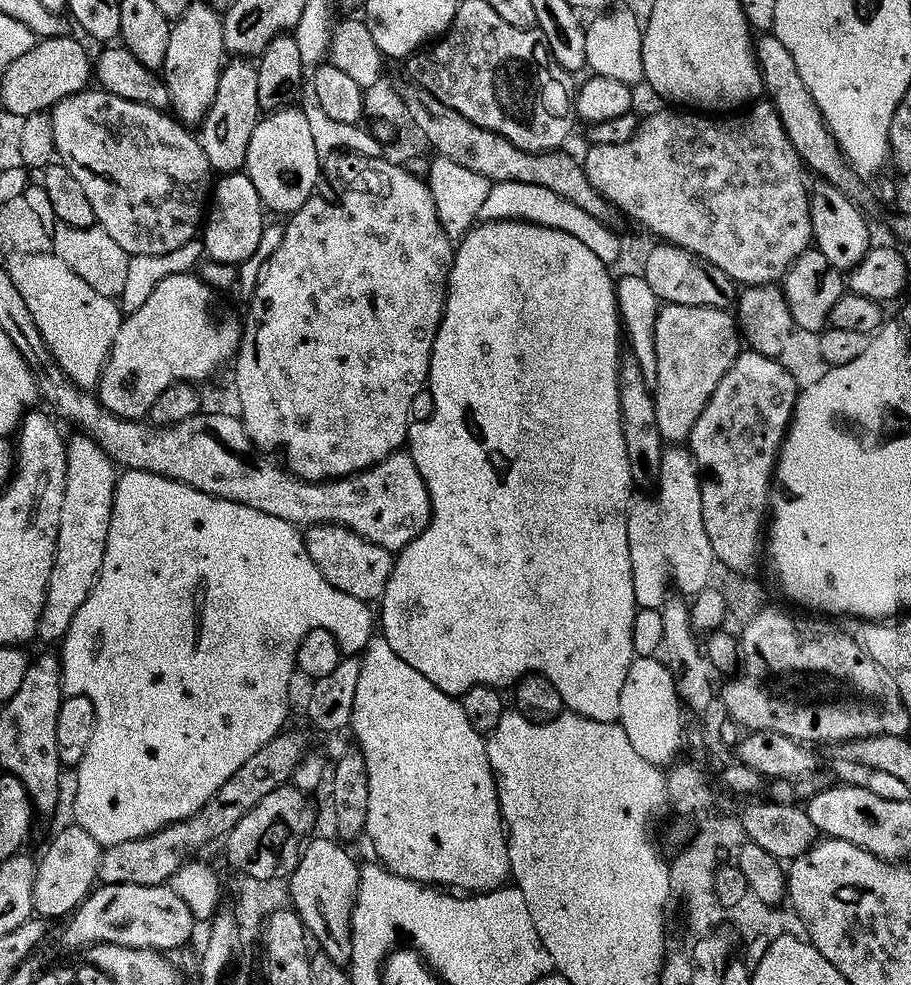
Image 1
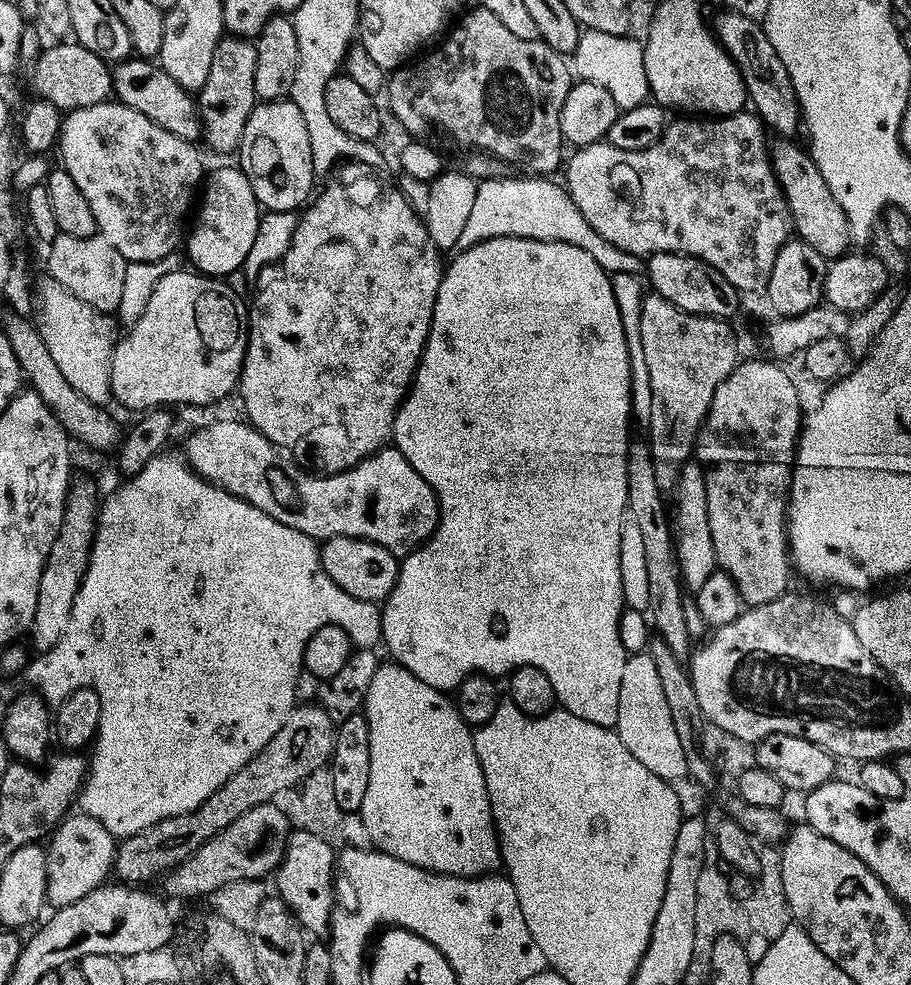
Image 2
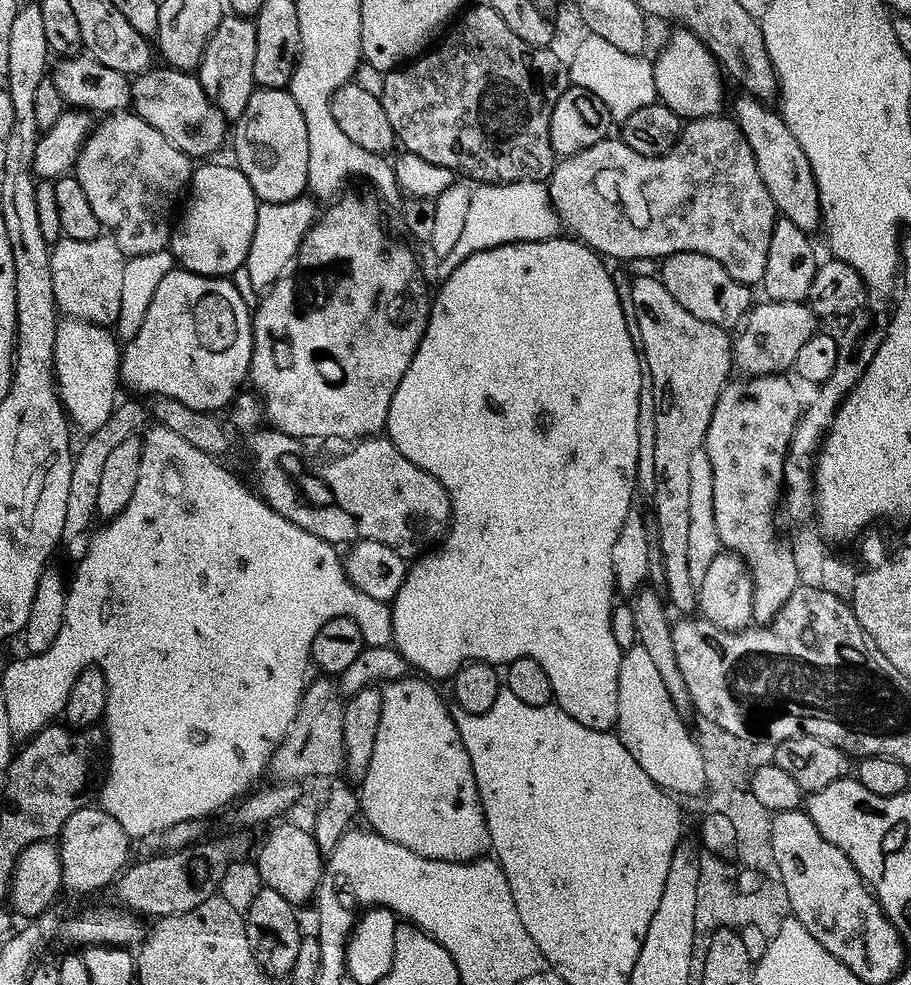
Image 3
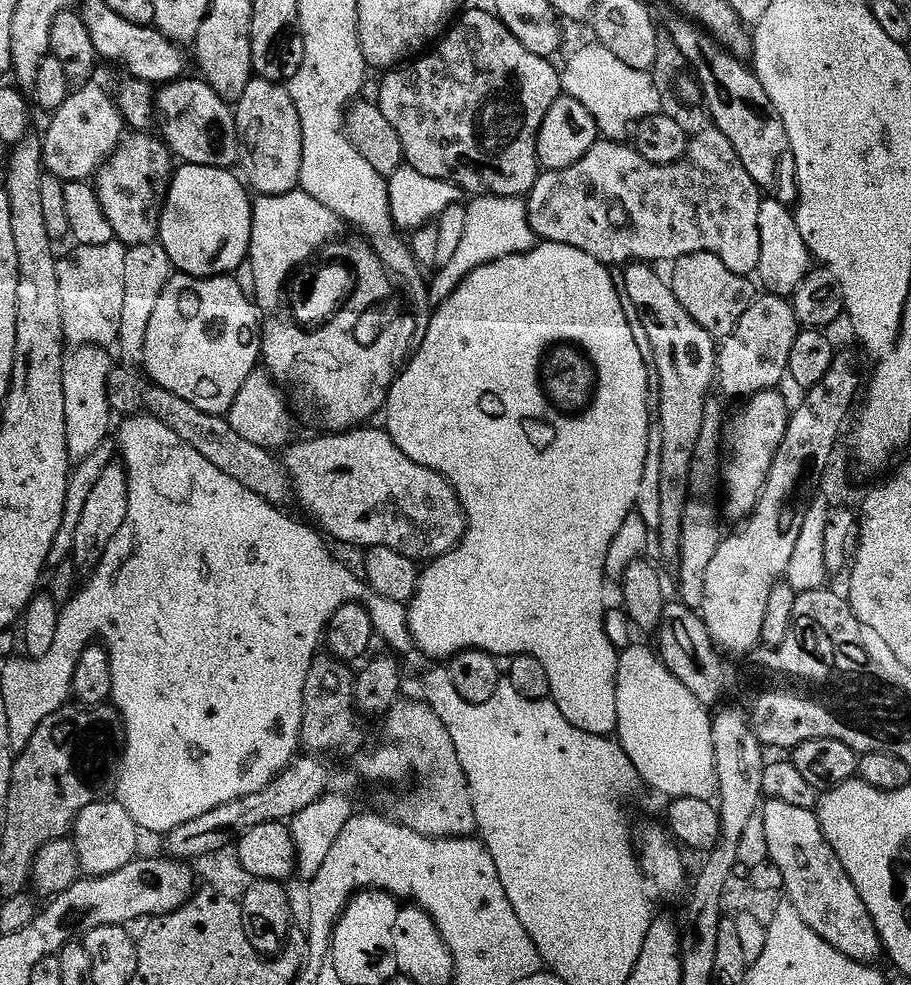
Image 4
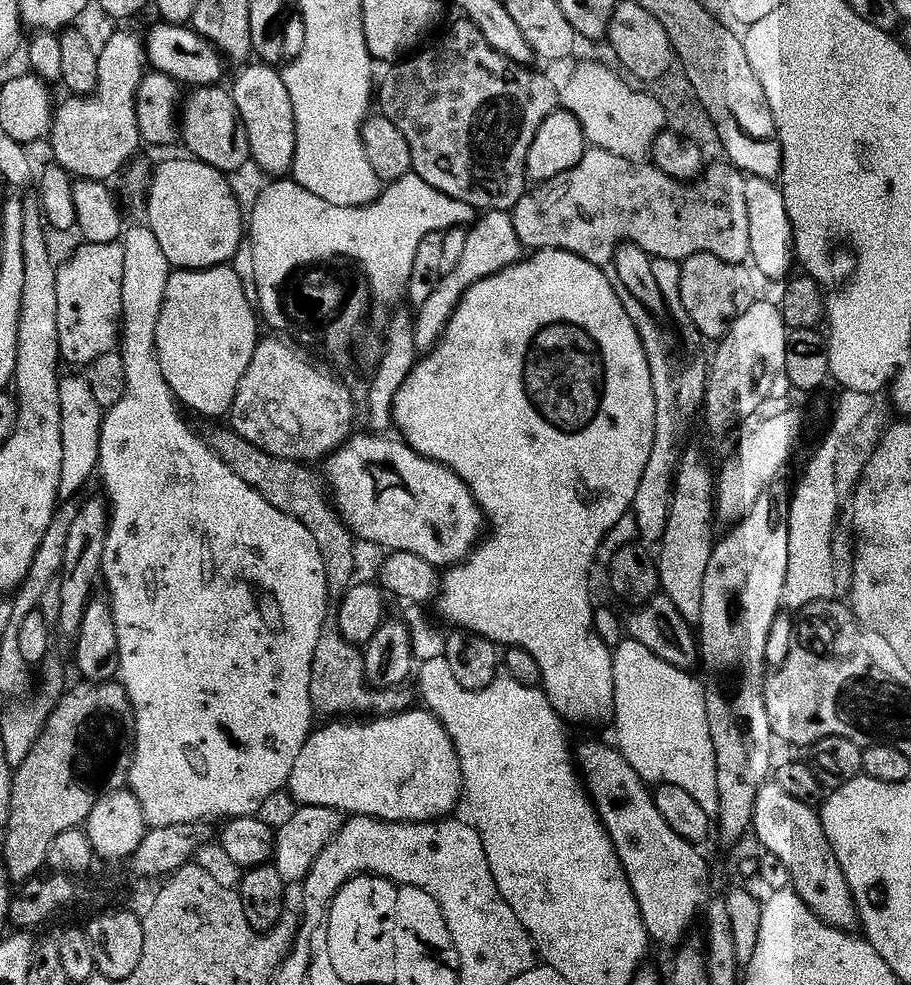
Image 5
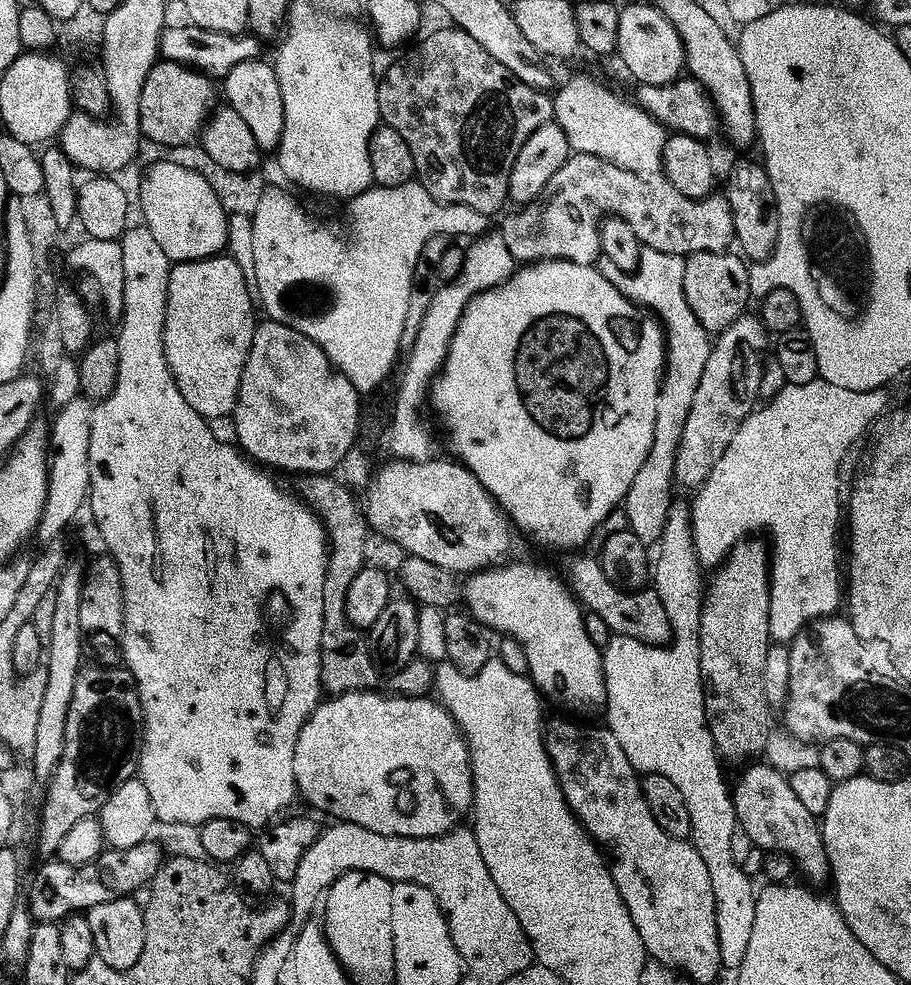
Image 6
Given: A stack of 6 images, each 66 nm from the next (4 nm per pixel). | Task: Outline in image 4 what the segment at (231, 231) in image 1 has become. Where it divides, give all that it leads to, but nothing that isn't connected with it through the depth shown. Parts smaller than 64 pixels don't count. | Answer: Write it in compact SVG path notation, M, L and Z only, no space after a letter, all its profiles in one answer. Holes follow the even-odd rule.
M181 163L175 167L172 177L168 183L167 194L162 200L159 230L157 232L157 241L161 244L163 249L166 250L167 257L170 258L175 271L178 271L183 275L198 277L225 275L231 273L247 257L250 226L252 225L252 198L251 195L248 196L245 189L247 190L245 183L242 180L240 182L231 169L186 163Z

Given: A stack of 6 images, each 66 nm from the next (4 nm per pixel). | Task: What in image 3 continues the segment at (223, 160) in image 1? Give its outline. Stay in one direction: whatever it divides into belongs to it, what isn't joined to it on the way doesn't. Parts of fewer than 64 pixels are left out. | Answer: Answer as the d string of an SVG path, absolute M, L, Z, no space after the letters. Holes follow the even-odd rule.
M225 14L214 34L206 42L206 50L200 59L198 75L202 90L206 90L206 98L218 106L224 119L235 122L242 110L246 110L246 102L250 102L250 94L258 85L254 78L254 42L256 41L256 26L249 17L235 14Z

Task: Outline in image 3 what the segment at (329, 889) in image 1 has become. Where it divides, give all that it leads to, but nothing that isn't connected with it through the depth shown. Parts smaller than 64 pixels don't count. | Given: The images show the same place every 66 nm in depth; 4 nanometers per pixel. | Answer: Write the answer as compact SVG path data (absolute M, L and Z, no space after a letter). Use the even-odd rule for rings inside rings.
M276 822L268 829L260 849L256 852L255 875L263 887L278 890L293 906L301 906L313 899L324 876L325 857L311 831L299 829L287 822Z

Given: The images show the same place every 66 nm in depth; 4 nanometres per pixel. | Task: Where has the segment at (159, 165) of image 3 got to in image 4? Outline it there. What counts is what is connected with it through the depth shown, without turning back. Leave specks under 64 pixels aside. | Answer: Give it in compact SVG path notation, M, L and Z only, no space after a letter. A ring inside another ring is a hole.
M148 130L129 131L96 169L94 177L98 202L102 202L102 214L106 214L106 219L110 221L113 237L125 246L150 244L157 239L162 198L167 194L168 183L174 171L174 157L168 151L167 144L159 135L152 134Z

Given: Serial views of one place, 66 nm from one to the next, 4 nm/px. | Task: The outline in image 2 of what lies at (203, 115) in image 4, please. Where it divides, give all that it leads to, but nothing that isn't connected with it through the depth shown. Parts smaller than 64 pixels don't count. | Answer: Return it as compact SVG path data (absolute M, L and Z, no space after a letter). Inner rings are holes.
M129 58L121 60L112 68L112 91L119 103L130 106L146 118L158 122L162 130L170 130L183 140L199 141L202 136L200 110L193 93L187 92L166 70L162 70L159 63L148 58Z

